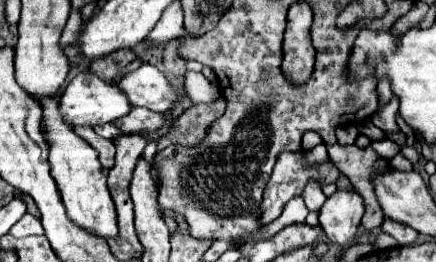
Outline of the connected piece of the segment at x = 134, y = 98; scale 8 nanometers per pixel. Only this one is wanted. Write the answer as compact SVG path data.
M143 63L139 69L123 75L117 81L117 87L125 93L131 105L147 107L157 113L173 109L173 101L177 97L165 75L149 63Z

